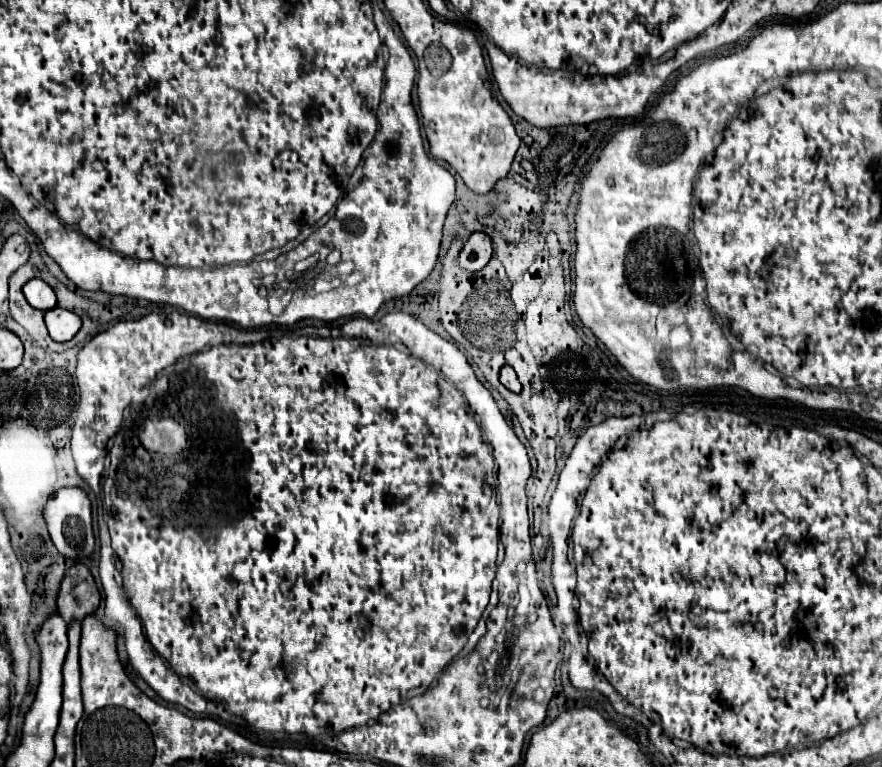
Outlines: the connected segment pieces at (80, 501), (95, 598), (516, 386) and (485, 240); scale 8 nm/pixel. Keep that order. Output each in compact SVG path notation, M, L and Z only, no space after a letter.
M62 488L50 496L44 508L44 518L48 524L48 532L52 536L58 552L74 562L80 558L90 558L94 552L94 532L92 532L92 508L84 490L80 488Z
M74 564L62 580L58 594L58 614L66 620L66 624L70 624L94 614L98 604L100 592L90 570L84 564Z
M504 366L504 368L500 370L500 382L502 382L510 392L514 392L514 394L520 394L520 392L522 392L522 384L518 382L518 376L516 376L516 372L514 372L510 366Z
M474 232L458 254L458 266L466 272L480 272L492 258L492 240L482 232Z

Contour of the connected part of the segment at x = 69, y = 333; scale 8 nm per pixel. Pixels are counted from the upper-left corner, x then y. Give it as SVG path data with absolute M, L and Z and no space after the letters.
M52 308L50 312L44 314L44 320L46 320L46 326L48 326L48 332L50 332L50 338L54 342L68 342L76 336L76 332L80 330L82 322L80 318L74 314L74 312L68 312L64 308Z

